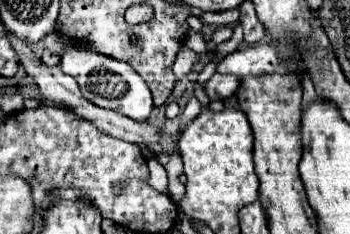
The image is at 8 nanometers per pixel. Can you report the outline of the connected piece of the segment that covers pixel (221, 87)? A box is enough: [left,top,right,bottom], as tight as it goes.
[204,73,240,99]

